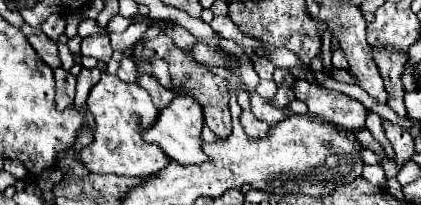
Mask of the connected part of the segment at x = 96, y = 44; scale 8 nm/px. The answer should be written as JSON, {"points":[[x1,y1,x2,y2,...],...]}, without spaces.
{"points":[[94,34,82,38,82,56,94,56,100,62,108,62,112,58,112,46,106,34]]}

